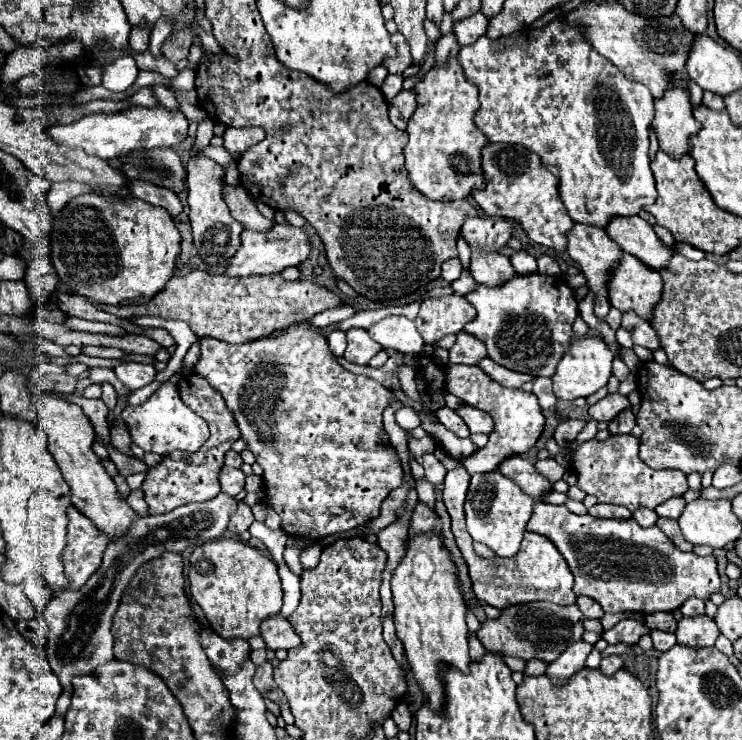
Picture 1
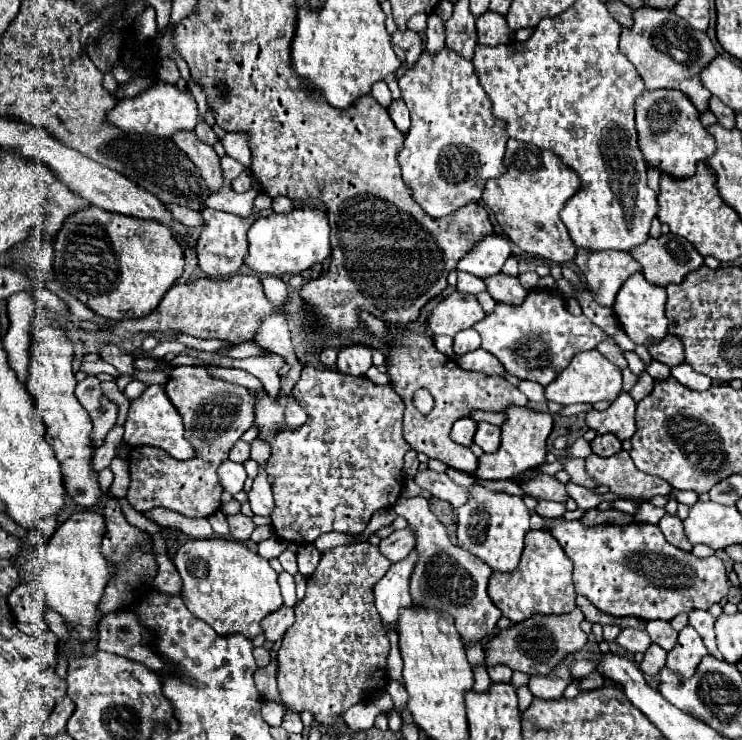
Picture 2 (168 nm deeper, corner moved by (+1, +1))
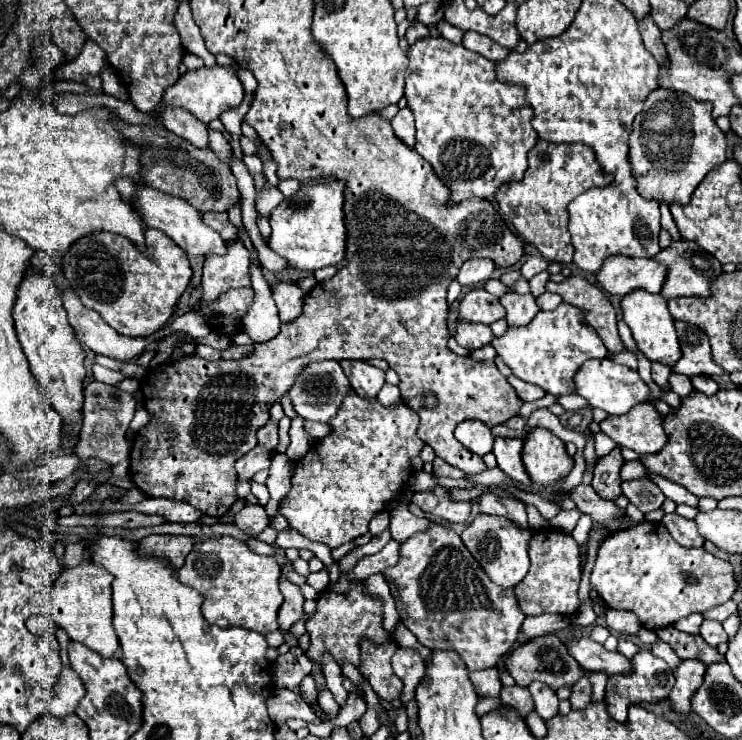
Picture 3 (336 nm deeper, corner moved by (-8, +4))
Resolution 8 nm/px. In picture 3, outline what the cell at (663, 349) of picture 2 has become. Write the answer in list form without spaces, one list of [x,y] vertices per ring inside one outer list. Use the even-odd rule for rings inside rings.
[[[676,322],[676,332],[680,336],[680,348],[682,348],[682,358],[672,366],[674,372],[694,376],[694,374],[706,374],[706,376],[716,376],[724,374],[724,370],[712,362],[710,354],[710,344],[708,336],[704,332]]]

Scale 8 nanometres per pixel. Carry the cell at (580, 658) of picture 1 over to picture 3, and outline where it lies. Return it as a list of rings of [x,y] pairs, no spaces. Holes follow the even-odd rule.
[[[532,682],[528,686],[532,698],[534,698],[534,708],[538,714],[548,720],[548,716],[554,716],[558,712],[558,696],[556,690],[544,682]]]

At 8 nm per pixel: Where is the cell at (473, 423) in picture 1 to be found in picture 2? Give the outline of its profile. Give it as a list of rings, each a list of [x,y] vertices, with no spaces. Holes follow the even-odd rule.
[[[479,423],[477,433],[475,433],[475,443],[485,451],[485,453],[495,453],[501,445],[501,429],[489,423]]]

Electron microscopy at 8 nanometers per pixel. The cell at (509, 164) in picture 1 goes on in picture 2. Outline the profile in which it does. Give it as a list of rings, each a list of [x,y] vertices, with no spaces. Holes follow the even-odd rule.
[[[509,139],[505,163],[505,175],[487,181],[483,189],[483,203],[495,213],[503,233],[525,253],[555,263],[571,261],[577,251],[575,245],[571,245],[567,227],[559,219],[559,211],[581,187],[575,171],[571,171],[553,151],[545,151],[517,139]]]

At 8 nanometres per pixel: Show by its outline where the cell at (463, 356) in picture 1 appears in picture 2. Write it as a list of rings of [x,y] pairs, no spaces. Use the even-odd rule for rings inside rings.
[[[465,329],[465,331],[459,331],[455,337],[455,343],[453,343],[453,351],[455,355],[465,355],[469,351],[475,351],[481,347],[481,339],[479,339],[479,333],[475,329]]]

